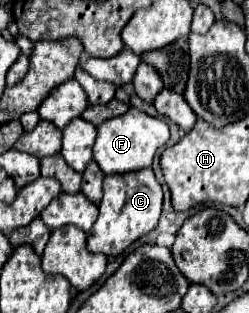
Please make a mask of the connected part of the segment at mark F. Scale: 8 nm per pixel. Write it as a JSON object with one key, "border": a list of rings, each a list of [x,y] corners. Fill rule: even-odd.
{"border":[[[129,107],[127,113],[107,119],[97,127],[97,139],[93,145],[93,159],[105,173],[123,173],[151,167],[153,155],[169,139],[169,125],[163,119],[151,117],[137,107]]]}

